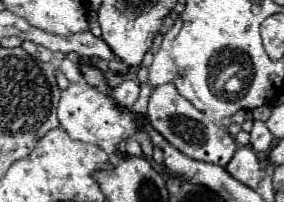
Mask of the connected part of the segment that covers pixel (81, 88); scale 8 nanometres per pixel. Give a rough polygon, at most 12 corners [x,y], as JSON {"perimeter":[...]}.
{"perimeter":[[70,83],[58,121],[112,155],[142,129],[152,87],[120,109],[88,83]]}

